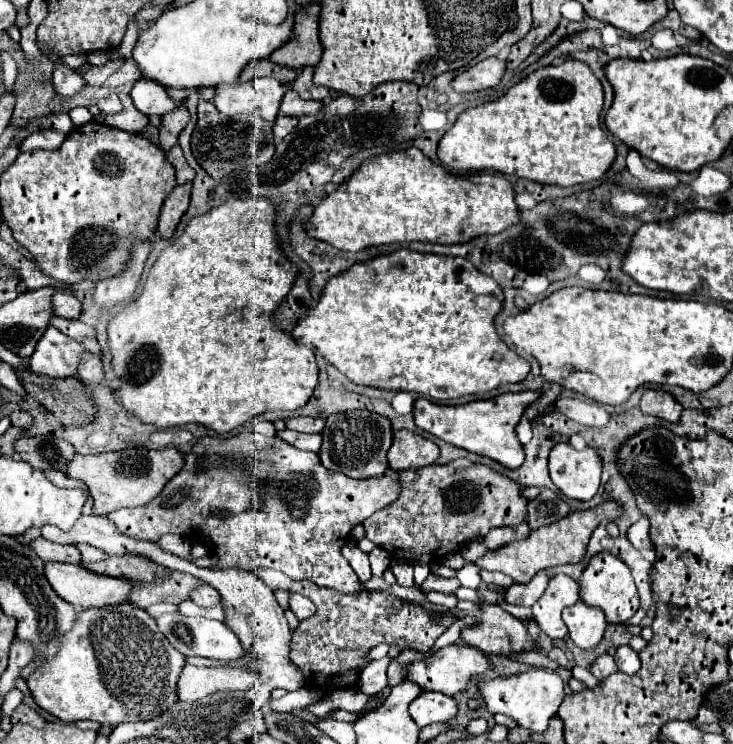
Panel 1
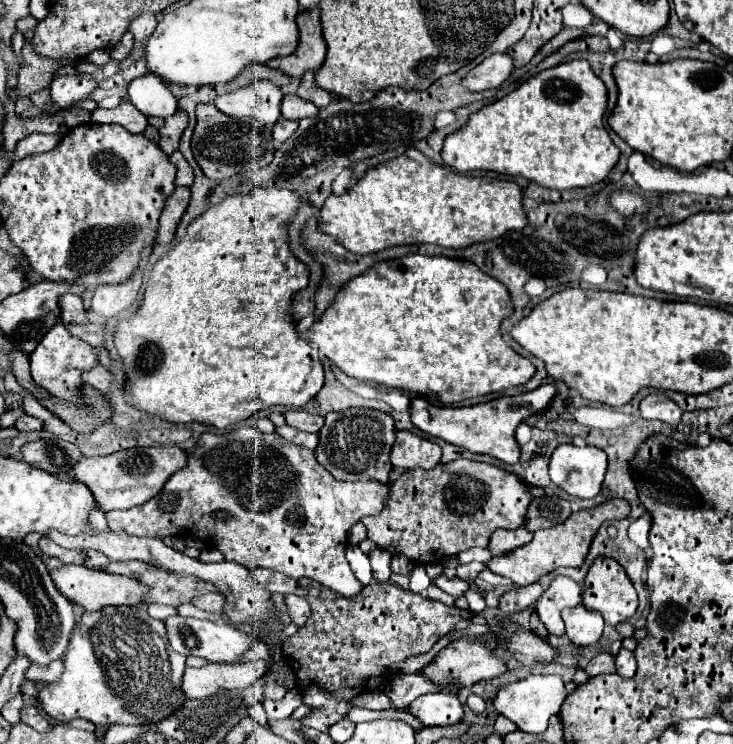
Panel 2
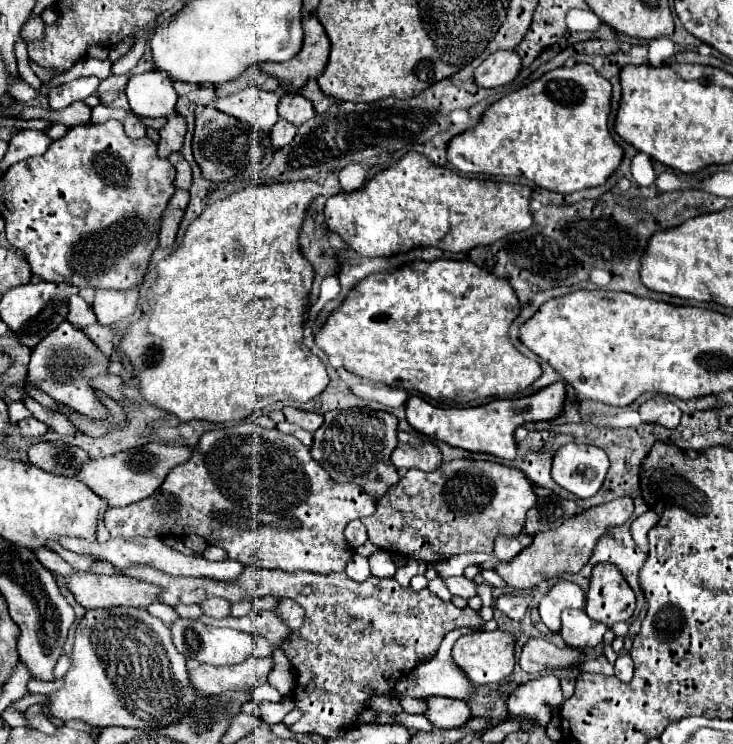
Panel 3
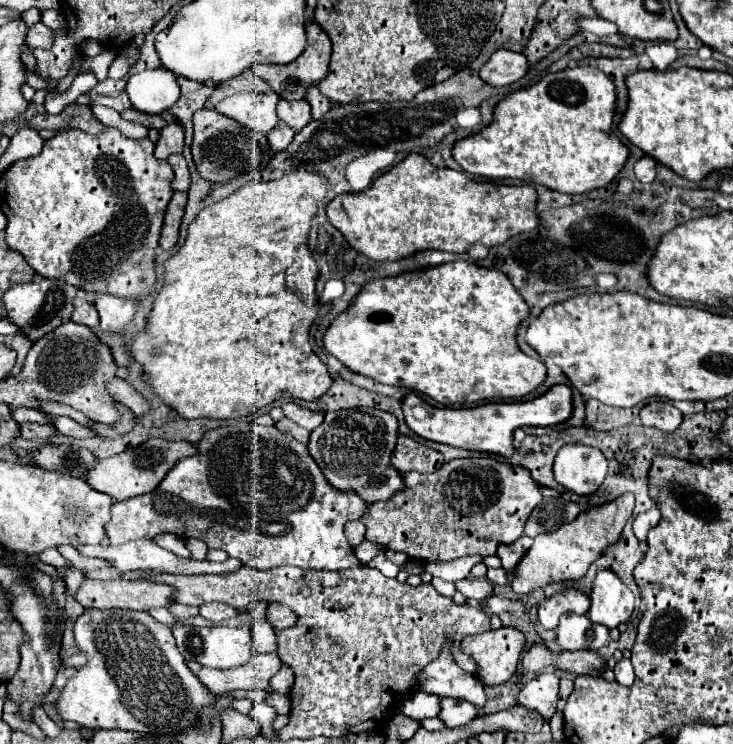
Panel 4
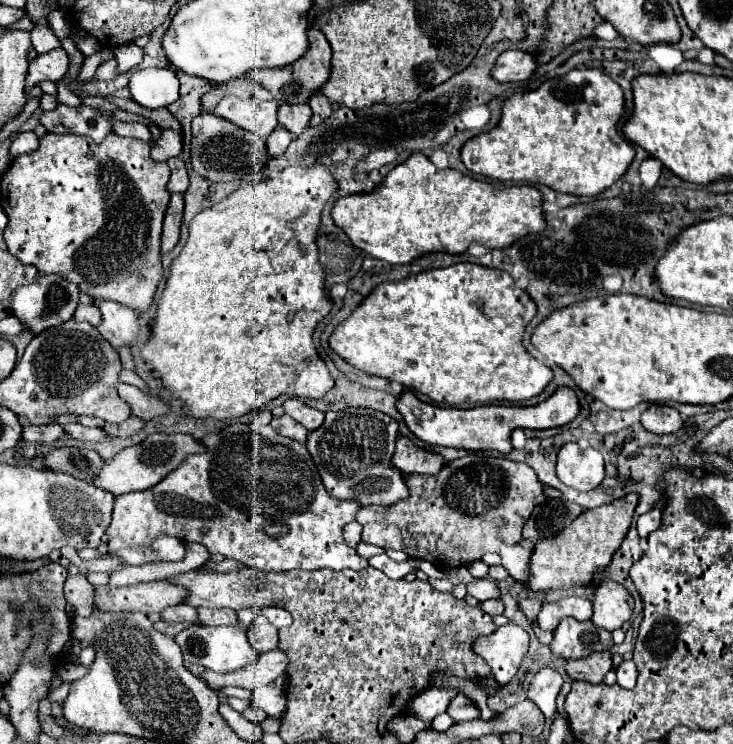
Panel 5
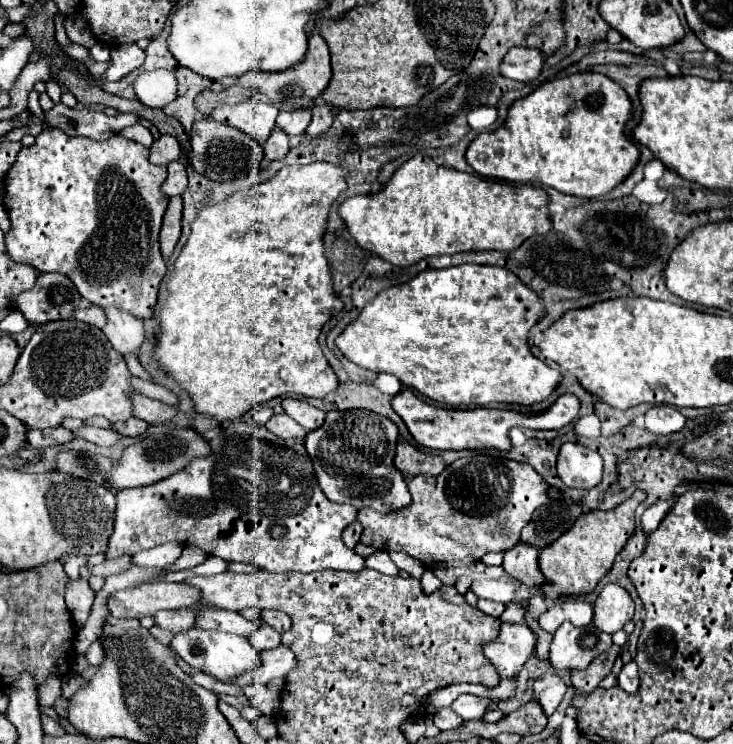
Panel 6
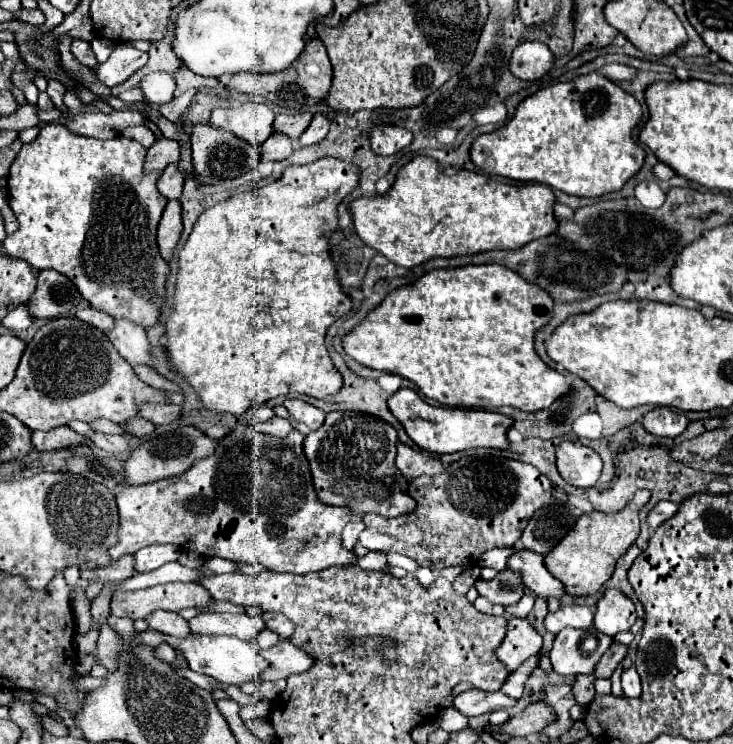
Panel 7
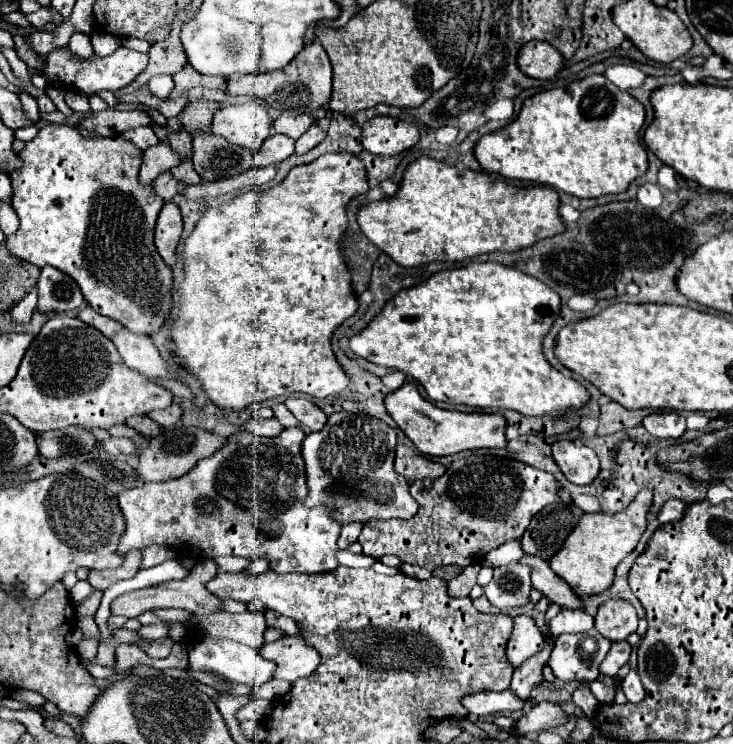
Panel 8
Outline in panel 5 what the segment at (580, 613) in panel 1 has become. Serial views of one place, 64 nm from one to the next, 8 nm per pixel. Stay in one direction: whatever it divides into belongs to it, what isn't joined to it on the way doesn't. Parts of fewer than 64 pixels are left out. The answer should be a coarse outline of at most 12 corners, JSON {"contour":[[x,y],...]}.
{"contour":[[564,618],[552,652],[580,660],[612,648],[612,634],[590,620]]}

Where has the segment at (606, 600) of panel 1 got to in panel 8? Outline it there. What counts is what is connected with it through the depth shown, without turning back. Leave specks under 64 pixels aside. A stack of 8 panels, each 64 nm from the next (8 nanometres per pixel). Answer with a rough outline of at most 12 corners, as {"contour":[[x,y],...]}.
{"contour":[[610,600],[598,608],[596,630],[622,642],[638,628],[632,604]]}

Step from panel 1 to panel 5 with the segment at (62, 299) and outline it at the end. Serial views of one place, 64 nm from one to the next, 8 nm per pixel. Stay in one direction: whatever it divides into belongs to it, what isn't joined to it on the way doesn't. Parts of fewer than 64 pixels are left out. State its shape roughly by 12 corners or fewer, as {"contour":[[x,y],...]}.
{"contour":[[96,304],[78,306],[74,318],[98,326],[102,316]]}

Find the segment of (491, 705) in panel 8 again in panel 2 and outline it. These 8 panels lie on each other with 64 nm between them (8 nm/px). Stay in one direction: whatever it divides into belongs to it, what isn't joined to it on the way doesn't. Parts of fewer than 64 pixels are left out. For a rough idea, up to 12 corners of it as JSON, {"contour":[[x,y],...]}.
{"contour":[[424,694],[408,712],[424,726],[450,726],[464,716],[454,694]]}

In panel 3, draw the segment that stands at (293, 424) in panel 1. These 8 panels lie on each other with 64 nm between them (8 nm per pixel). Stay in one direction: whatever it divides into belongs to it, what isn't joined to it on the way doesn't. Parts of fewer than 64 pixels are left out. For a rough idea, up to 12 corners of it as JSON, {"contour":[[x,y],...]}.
{"contour":[[284,406],[288,422],[316,432],[324,418],[320,414]]}

